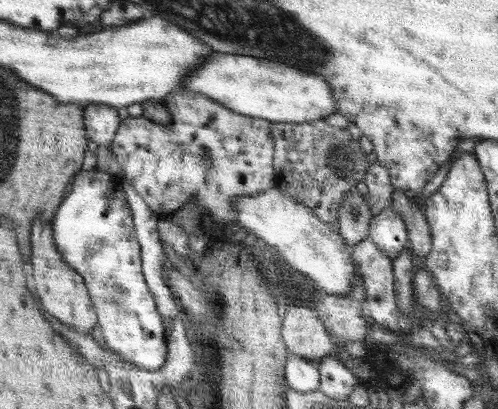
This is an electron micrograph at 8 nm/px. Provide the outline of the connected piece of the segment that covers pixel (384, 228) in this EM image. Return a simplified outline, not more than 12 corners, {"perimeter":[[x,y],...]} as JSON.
{"perimeter":[[390,206],[372,216],[368,237],[391,259],[409,246]]}

